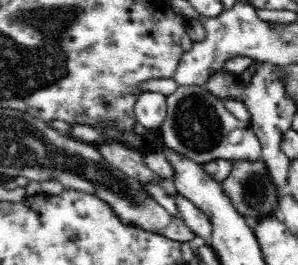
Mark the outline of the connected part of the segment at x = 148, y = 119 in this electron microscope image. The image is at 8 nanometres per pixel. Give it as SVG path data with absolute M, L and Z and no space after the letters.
M146 90L138 95L134 104L135 118L146 129L160 128L166 119L167 97L162 93Z

